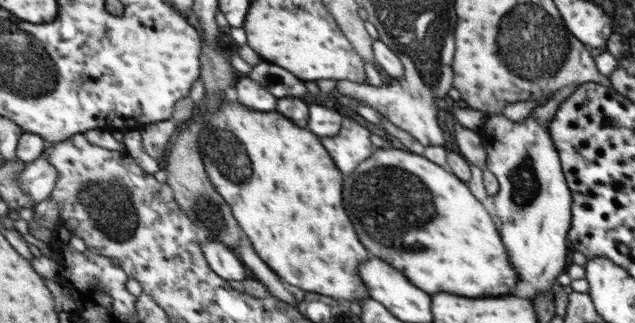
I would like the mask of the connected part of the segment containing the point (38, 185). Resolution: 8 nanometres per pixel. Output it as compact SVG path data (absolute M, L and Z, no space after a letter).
M40 155L19 172L17 181L23 188L21 191L24 191L36 204L51 196L57 178L57 170L52 166L49 158L46 155Z

